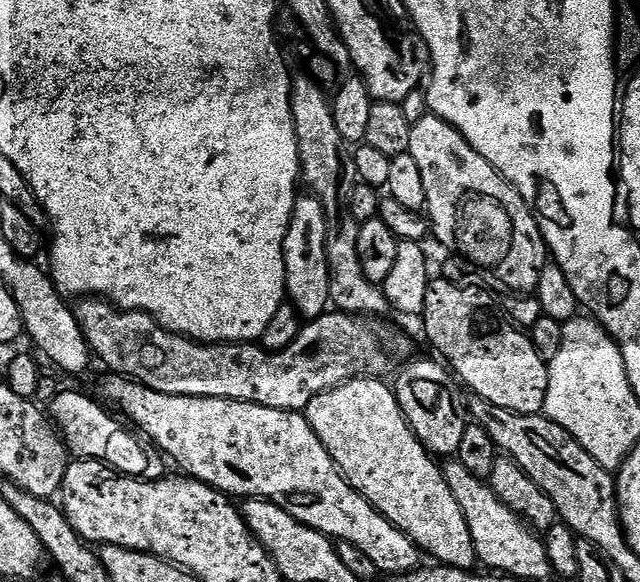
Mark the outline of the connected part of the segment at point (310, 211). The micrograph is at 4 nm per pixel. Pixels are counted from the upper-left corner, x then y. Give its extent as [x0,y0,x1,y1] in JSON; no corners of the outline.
[283,195,331,319]

